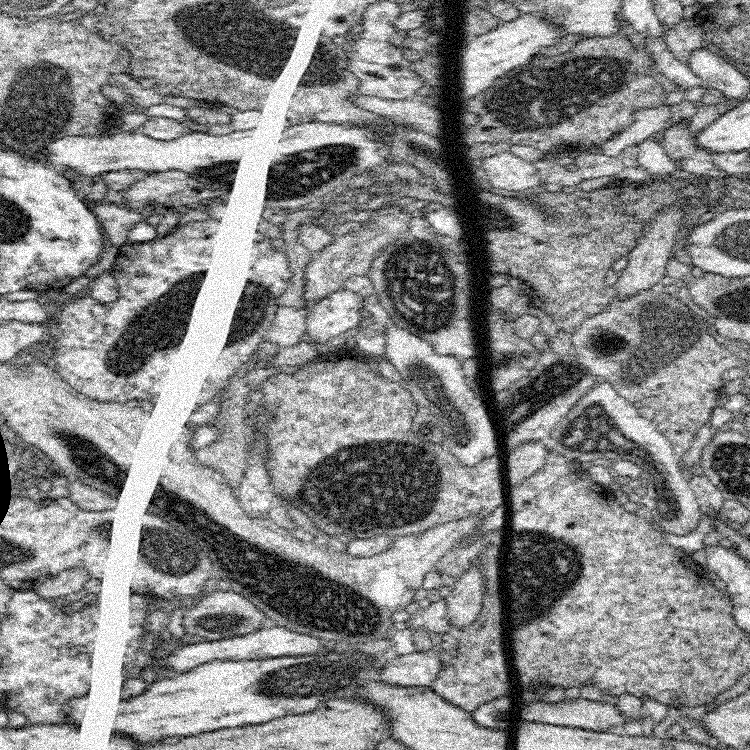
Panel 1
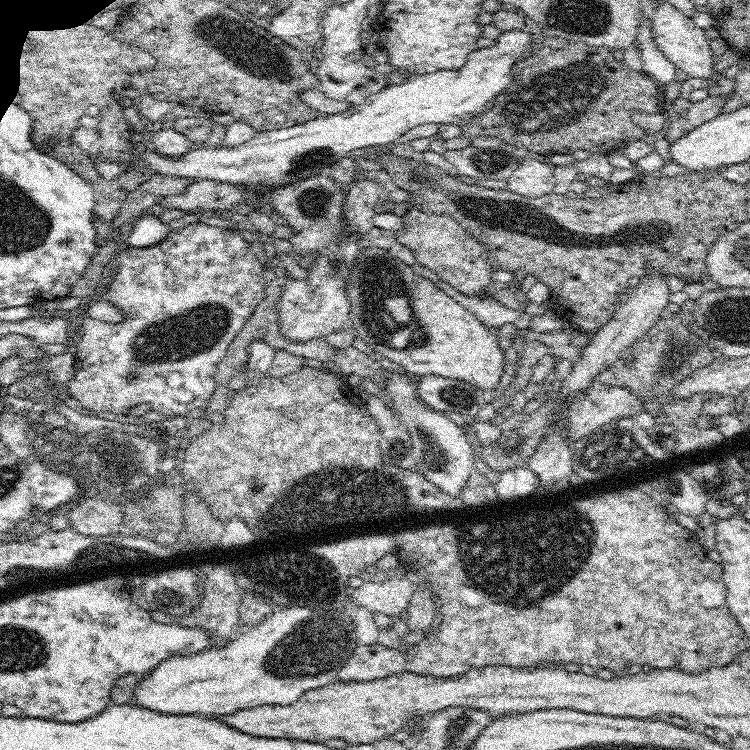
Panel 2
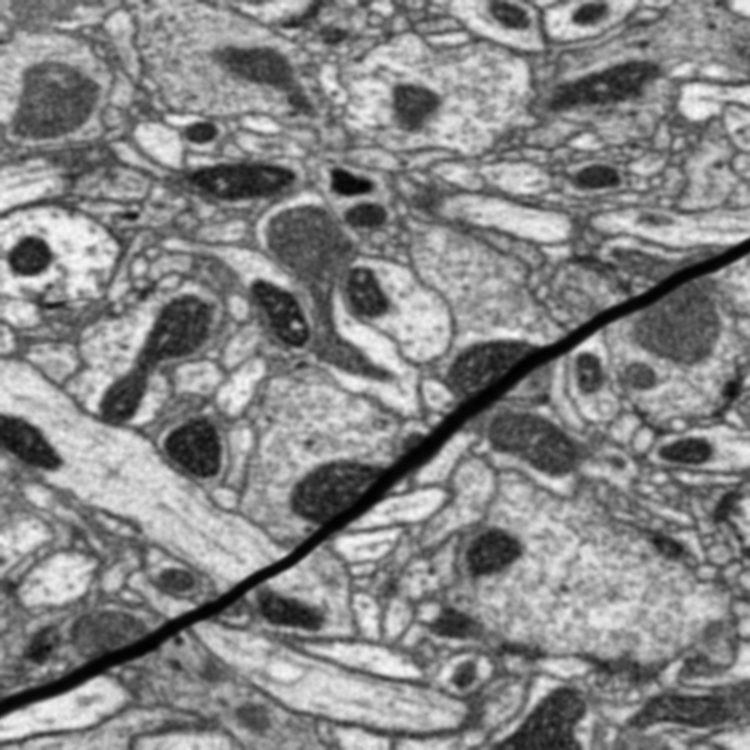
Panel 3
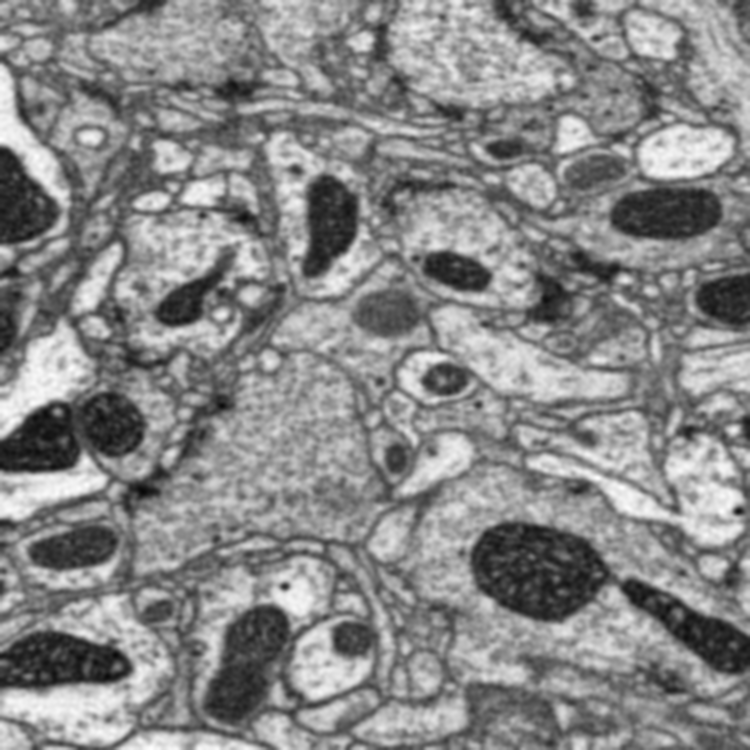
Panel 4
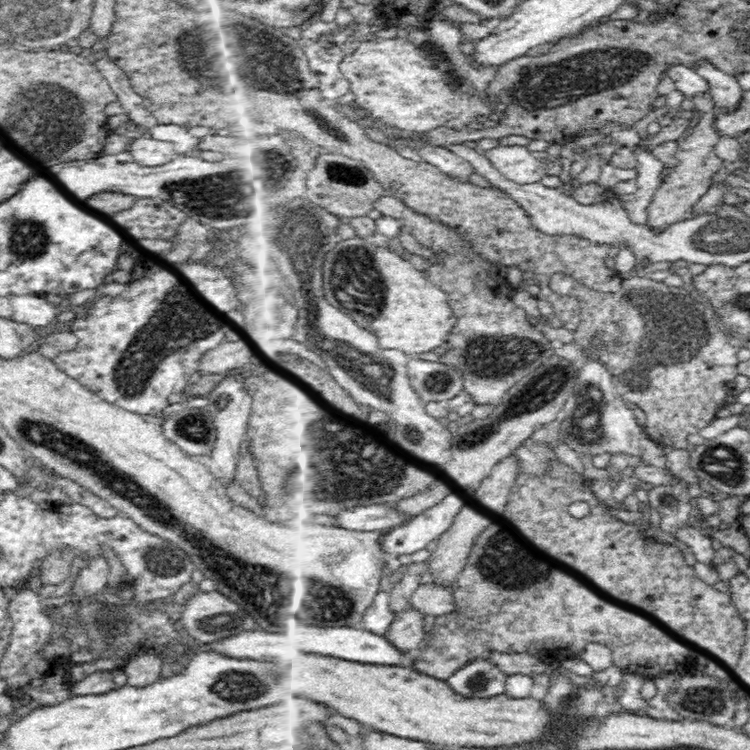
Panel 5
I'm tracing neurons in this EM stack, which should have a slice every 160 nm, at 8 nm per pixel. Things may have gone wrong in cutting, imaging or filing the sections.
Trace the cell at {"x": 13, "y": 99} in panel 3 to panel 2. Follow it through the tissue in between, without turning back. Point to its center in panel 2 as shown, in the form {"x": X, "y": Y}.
{"x": 75, "y": 65}

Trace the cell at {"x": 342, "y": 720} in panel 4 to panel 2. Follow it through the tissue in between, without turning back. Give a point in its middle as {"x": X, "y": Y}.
{"x": 367, "y": 663}

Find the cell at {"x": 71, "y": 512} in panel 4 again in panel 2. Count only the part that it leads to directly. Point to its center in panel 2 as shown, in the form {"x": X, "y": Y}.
{"x": 99, "y": 518}

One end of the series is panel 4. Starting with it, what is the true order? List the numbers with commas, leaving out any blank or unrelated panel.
4, 2, 1, 5, 3

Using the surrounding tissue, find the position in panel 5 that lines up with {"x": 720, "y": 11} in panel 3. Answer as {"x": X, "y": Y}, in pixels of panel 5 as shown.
{"x": 712, "y": 0}

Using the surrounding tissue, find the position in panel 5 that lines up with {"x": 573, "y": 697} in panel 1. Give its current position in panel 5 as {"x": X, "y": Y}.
{"x": 585, "y": 674}

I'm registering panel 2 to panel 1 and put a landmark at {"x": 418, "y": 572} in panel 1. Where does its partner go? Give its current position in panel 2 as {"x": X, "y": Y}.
{"x": 381, "y": 544}

